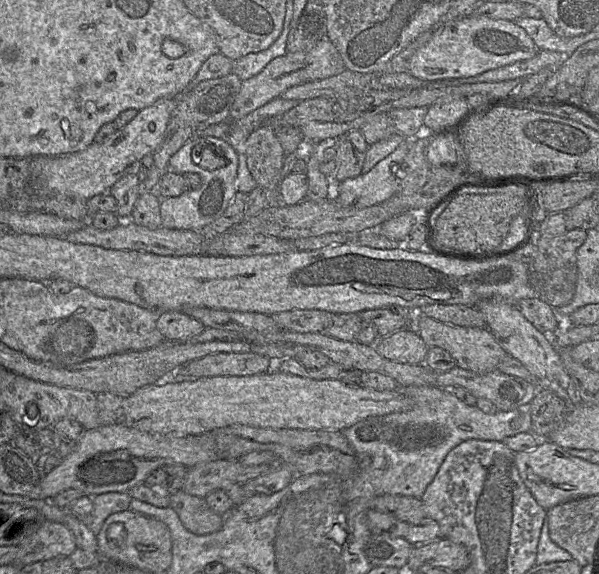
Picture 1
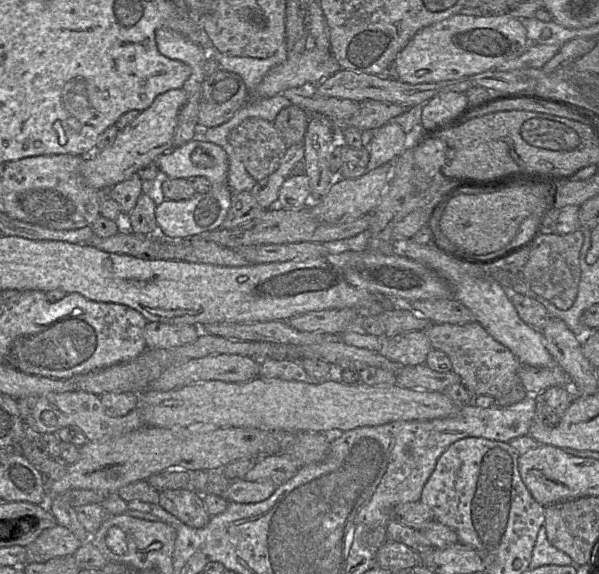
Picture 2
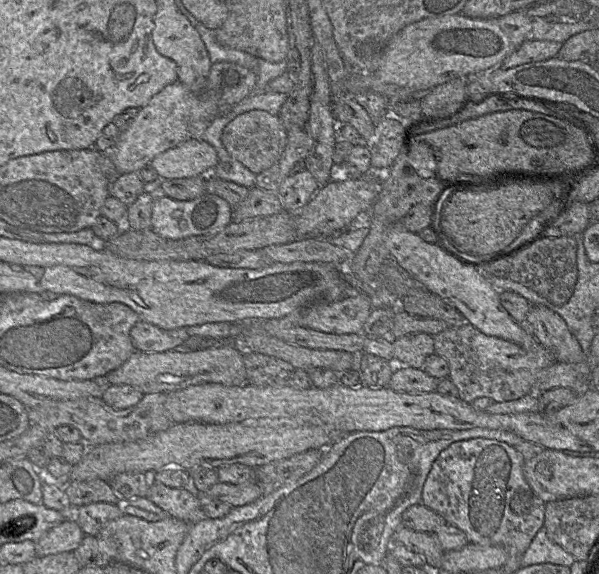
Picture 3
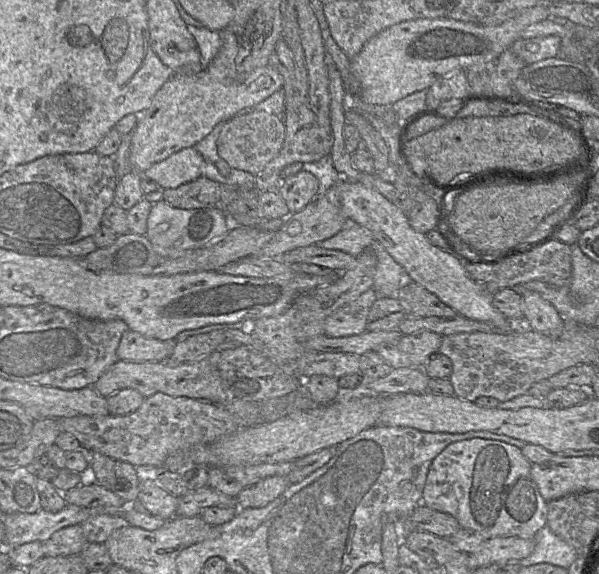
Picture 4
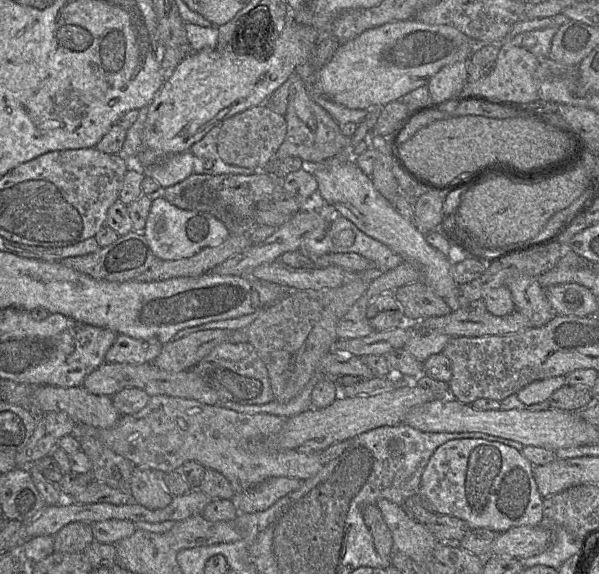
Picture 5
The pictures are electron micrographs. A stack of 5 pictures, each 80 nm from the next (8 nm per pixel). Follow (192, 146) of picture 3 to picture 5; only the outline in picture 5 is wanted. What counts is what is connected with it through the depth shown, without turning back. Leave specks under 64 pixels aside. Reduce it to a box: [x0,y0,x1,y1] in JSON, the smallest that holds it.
[139,150,195,188]

